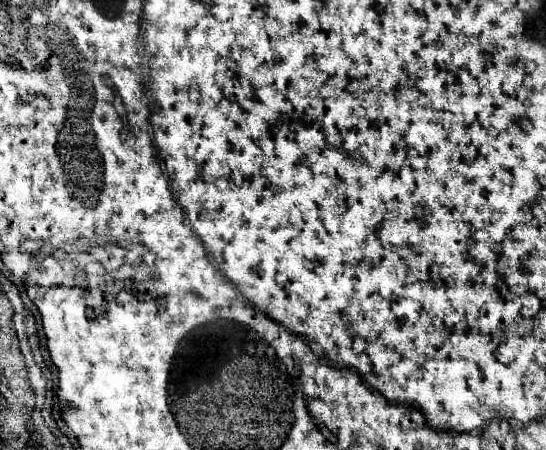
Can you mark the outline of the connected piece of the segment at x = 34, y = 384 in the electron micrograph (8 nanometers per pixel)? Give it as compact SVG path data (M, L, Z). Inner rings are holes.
M25 364L25 372L27 372L27 378L29 378L29 386L31 386L33 394L35 394L35 406L41 412L41 408L43 408L43 376L37 370L27 368L27 364Z

